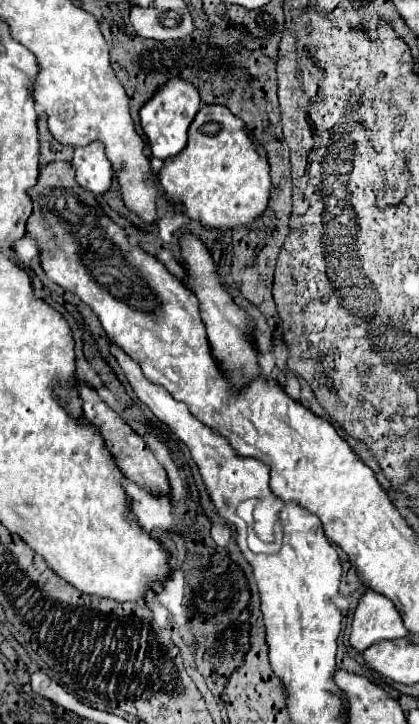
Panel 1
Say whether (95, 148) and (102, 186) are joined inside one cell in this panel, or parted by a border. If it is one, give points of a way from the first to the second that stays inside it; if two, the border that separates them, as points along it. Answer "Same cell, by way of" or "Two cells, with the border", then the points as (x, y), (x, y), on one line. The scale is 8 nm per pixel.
Same cell, by way of (99, 167)

